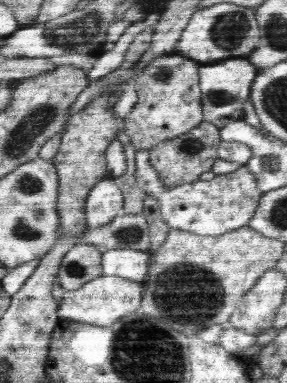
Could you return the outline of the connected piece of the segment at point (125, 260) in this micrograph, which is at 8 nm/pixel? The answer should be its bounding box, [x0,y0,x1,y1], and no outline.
[101,248,150,283]

